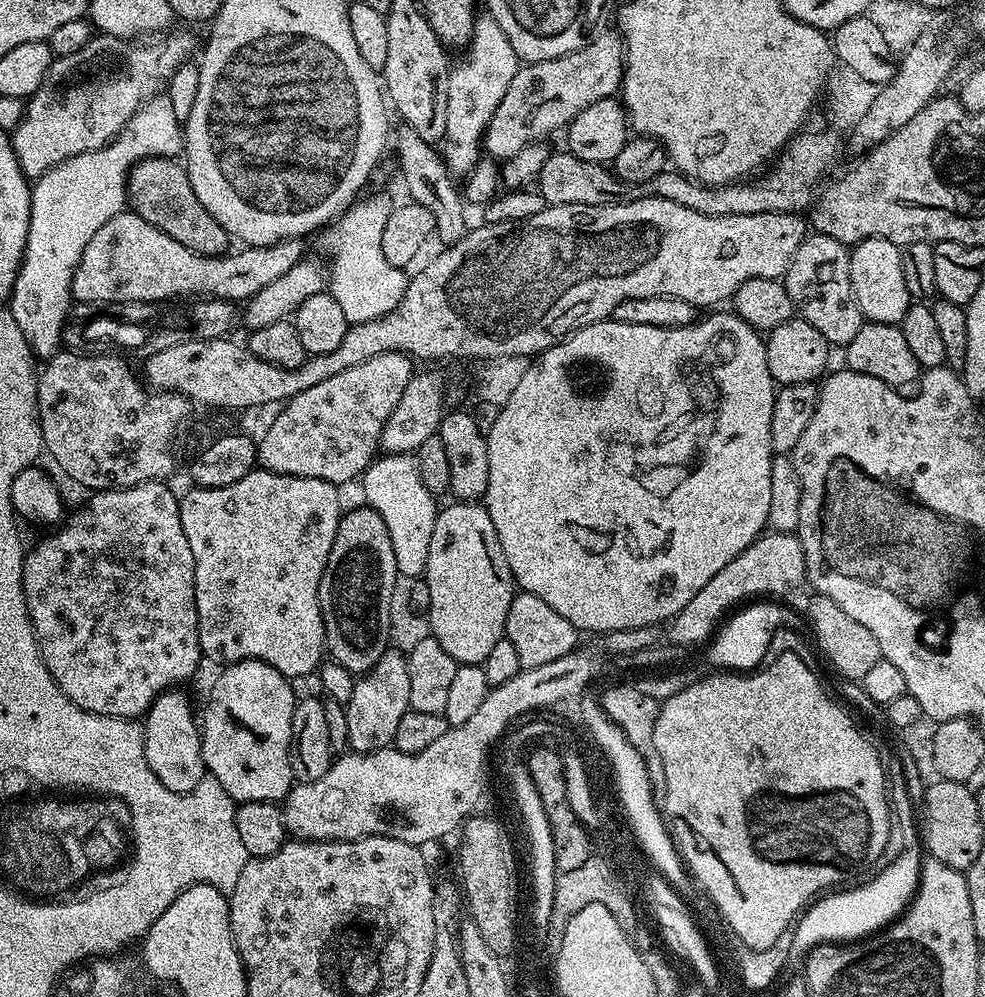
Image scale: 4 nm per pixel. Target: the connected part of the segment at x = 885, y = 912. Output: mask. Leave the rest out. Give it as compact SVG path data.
M921 854L903 855L899 861L884 868L874 882L850 890L843 896L828 900L827 903L819 903L811 912L811 916L801 924L799 933L795 935L795 944L788 956L789 961L803 959L819 944L849 943L886 928L911 903L920 883L921 863Z

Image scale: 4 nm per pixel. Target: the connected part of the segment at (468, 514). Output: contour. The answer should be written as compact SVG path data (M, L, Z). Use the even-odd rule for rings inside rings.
M451 502L439 509L434 522L434 535L430 537L430 558L424 567L423 583L430 590L430 606L426 619L430 627L430 635L440 643L442 650L454 658L457 665L483 665L491 648L505 639L504 627L506 614L510 614L510 602L518 591L516 579L512 577L510 562L506 562L506 553L502 550L502 542L498 542L498 534L494 530L494 522L490 522L487 507L480 502Z

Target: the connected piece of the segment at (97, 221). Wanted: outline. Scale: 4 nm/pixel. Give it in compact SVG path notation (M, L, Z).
M157 94L144 101L141 108L130 118L130 122L111 140L105 148L99 148L86 154L78 154L48 172L35 177L31 185L32 205L30 206L30 228L26 234L24 261L16 272L16 281L10 297L10 311L14 314L14 322L18 322L18 330L22 330L22 338L32 347L32 355L36 358L55 356L62 344L64 322L68 317L68 309L72 307L72 271L78 266L84 247L114 218L125 211L128 199L128 172L140 160L148 160L152 156L176 158L182 152L182 121L176 117L170 107L167 95Z

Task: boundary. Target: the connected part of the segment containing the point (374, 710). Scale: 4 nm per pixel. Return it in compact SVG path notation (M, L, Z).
M389 650L378 658L378 662L369 672L363 673L354 686L354 694L350 694L346 705L348 713L348 743L353 752L377 752L392 744L394 734L398 730L398 722L402 722L402 714L409 712L410 702L410 670L408 657L403 651Z

